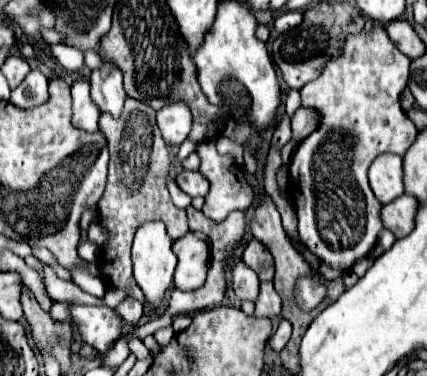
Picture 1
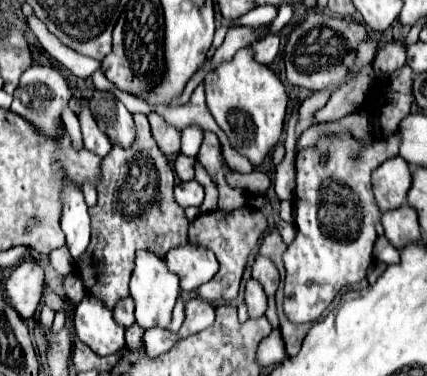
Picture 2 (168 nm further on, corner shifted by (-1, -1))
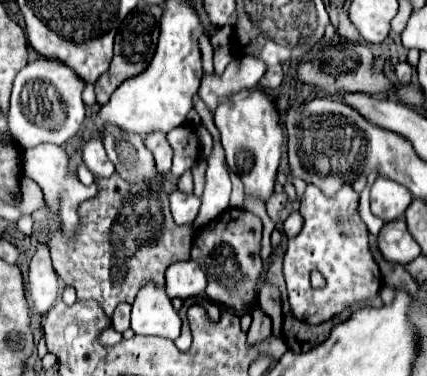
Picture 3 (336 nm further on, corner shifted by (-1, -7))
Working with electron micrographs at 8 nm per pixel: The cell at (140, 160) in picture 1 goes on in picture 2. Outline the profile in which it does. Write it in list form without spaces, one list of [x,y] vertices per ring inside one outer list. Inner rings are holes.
[[[135,114],[137,138],[131,148],[115,146],[101,162],[101,182],[97,188],[97,206],[91,214],[91,260],[75,264],[75,272],[83,280],[89,294],[95,294],[105,306],[115,304],[129,296],[129,278],[133,272],[135,252],[149,248],[159,256],[167,250],[187,244],[187,218],[183,208],[173,198],[175,174],[167,158],[161,154],[145,114]]]

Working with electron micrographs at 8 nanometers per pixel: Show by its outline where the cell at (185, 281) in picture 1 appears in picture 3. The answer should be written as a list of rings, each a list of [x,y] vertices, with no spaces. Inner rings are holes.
[[[195,260],[175,262],[167,268],[167,296],[169,298],[191,298],[205,292],[207,278]]]

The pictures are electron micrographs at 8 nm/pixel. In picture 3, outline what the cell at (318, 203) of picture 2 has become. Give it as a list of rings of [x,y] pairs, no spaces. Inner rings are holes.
[[[313,184],[307,186],[305,200],[299,208],[305,220],[303,230],[297,238],[287,242],[283,258],[283,274],[289,290],[289,304],[299,320],[305,320],[309,324],[321,324],[341,314],[347,306],[377,296],[383,280],[379,266],[371,256],[367,240],[369,232],[357,214],[357,204],[359,194],[355,194],[349,184],[345,184],[333,198],[323,196],[321,190]],[[311,270],[319,270],[325,276],[325,288],[311,288]]]

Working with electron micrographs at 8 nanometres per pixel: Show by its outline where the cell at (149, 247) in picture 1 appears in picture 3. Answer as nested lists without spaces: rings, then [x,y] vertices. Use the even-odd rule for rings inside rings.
[[[145,284],[131,310],[131,330],[135,334],[151,334],[169,340],[179,338],[181,320],[171,306],[171,298],[165,294],[165,288],[155,284]]]

